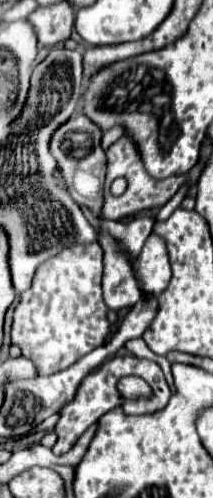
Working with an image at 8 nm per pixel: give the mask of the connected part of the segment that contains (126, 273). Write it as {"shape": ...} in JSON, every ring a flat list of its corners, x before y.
{"shape":[[100,233,98,241,104,249,104,303,108,309,124,309,132,307,142,299,142,293,132,277,132,267,128,257,116,247,116,241,108,233]]}

